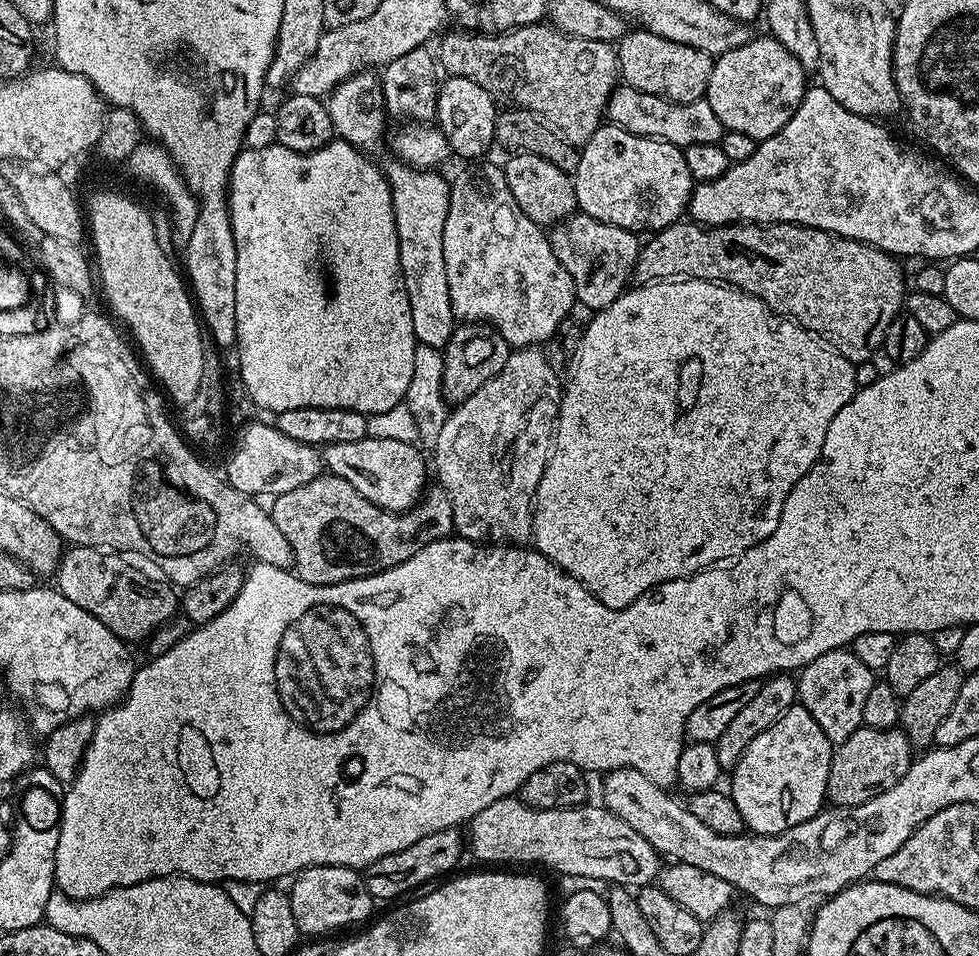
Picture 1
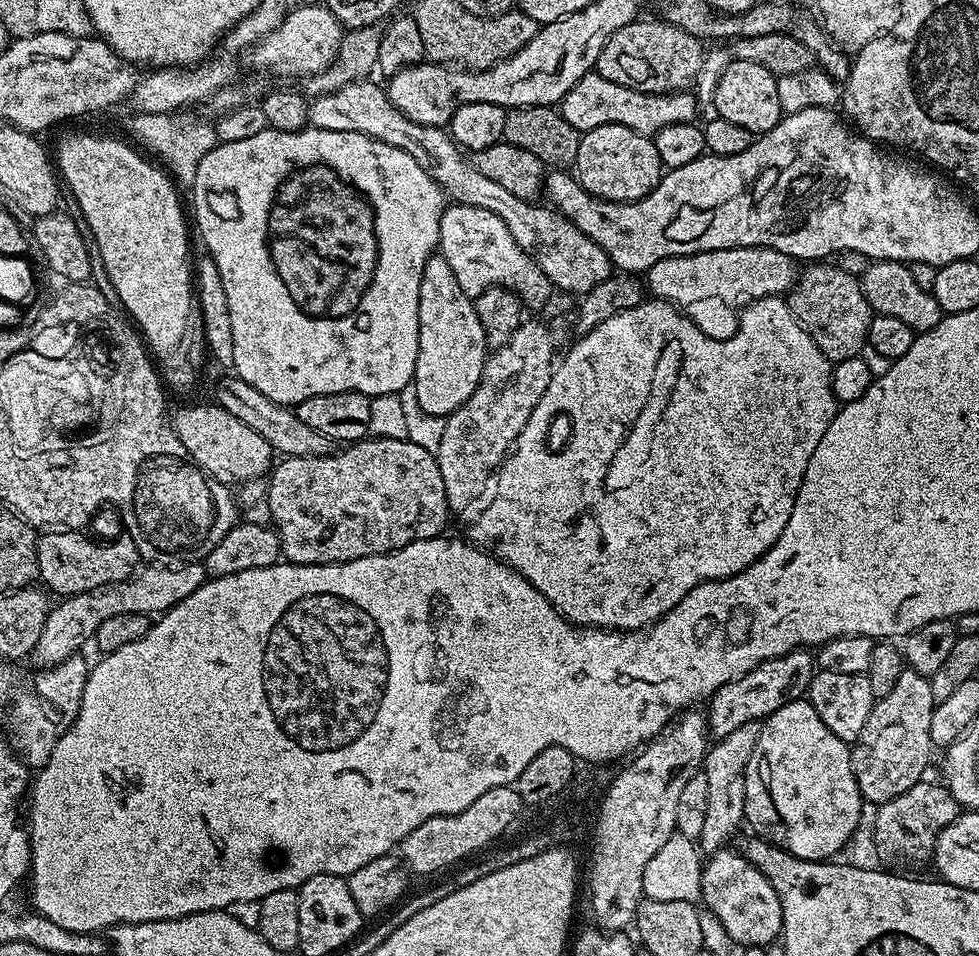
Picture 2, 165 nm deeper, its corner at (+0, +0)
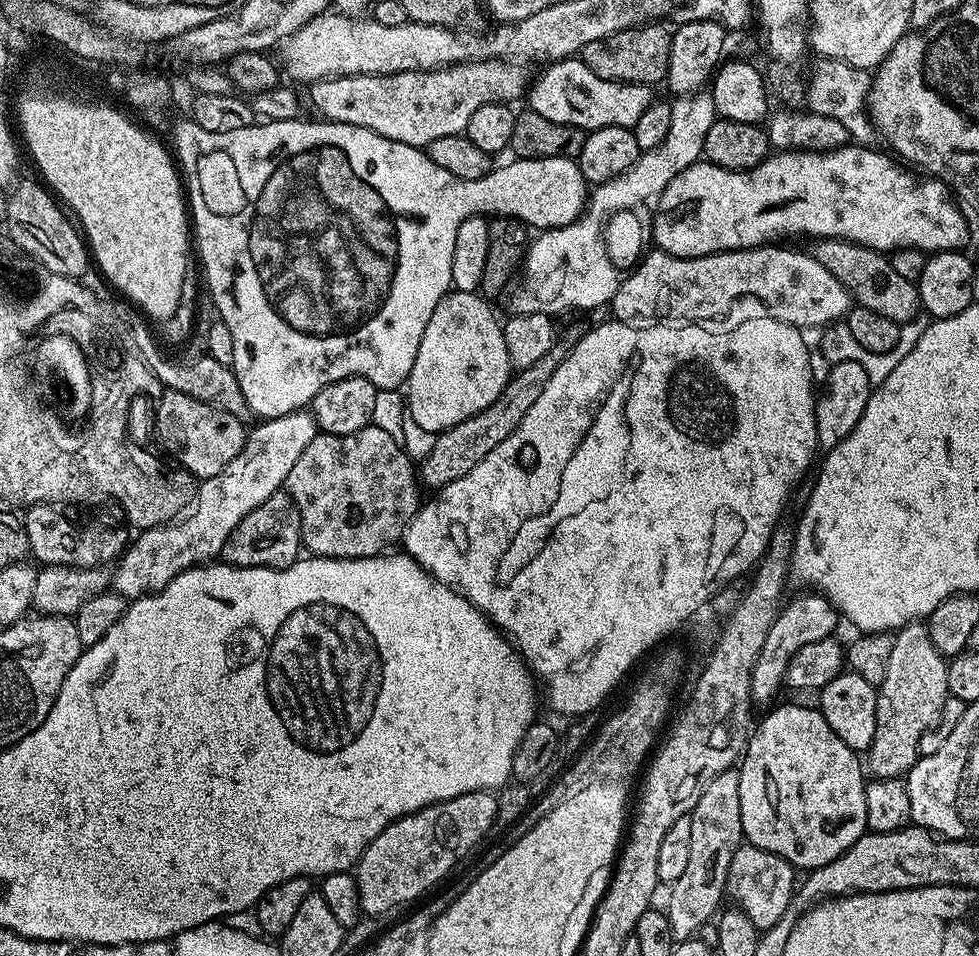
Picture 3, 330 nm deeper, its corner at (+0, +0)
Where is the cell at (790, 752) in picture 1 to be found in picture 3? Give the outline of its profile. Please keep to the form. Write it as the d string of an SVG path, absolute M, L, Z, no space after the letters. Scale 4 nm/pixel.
M784 704L781 708L775 708L771 709L773 712L757 728L755 725L754 731L749 735L743 757L738 764L740 769L738 798L742 802L744 840L747 843L758 846L762 850L778 854L797 869L804 868L803 870L811 870L813 868L821 868L826 866L826 862L834 862L834 858L838 858L850 846L854 846L854 842L858 842L860 836L865 835L868 828L866 794L864 793L866 772L862 767L861 757L857 753L852 752L850 746L846 746L846 742L842 742L842 738L838 738L838 734L834 734L834 730L830 730L830 722L826 722L826 718L820 712L819 707L812 706L812 708L807 708L804 704Z

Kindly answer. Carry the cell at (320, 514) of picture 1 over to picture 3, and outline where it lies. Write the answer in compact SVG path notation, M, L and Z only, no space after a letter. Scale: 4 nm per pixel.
M369 424L368 427L358 430L354 434L346 434L345 436L335 436L334 434L326 434L320 432L310 442L302 454L298 454L298 460L294 462L294 466L290 466L290 472L286 481L286 491L288 496L294 502L294 506L300 515L300 538L305 549L308 548L313 557L326 556L333 560L353 560L354 558L366 558L367 556L381 555L392 543L399 541L403 537L404 532L408 528L408 523L415 518L416 513L422 507L422 499L420 500L421 485L418 483L418 468L414 460L404 451L404 445L401 441L390 438L390 434L386 434L386 430L378 430L376 424Z

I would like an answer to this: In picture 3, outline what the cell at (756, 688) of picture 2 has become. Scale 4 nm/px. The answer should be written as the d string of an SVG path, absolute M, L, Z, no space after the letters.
M819 594L804 595L808 596L800 596L790 604L783 605L774 626L770 626L770 634L766 634L766 642L754 662L750 690L752 691L752 699L757 705L768 703L771 705L773 703L771 700L775 698L780 684L782 688L782 681L788 675L788 663L794 658L794 654L798 654L798 650L802 650L802 646L810 646L810 642L827 640L835 633L832 631L836 628L838 613L832 607L832 603Z

